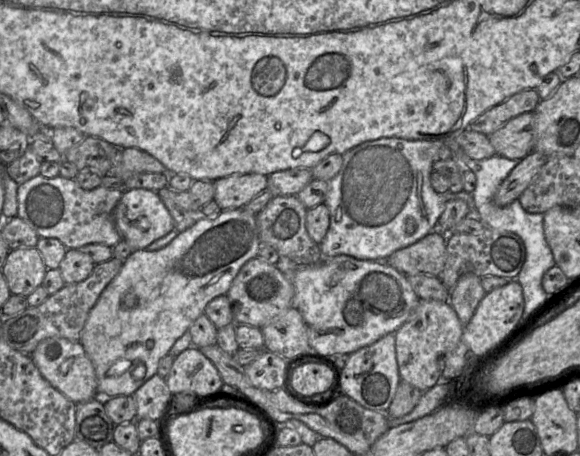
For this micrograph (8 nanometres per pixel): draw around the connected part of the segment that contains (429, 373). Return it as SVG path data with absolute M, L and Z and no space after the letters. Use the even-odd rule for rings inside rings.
M420 300L410 317L394 333L400 379L422 392L439 383L442 359L457 346L463 328L449 301Z

